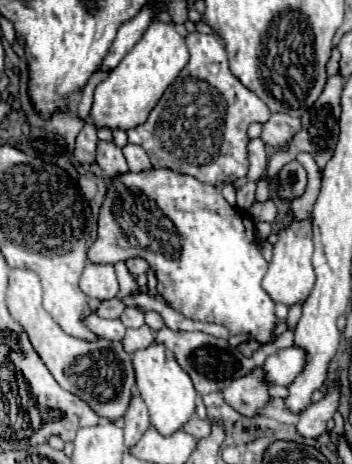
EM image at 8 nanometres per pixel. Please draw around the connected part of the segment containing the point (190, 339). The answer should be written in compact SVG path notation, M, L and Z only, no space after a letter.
M164 327L164 329L160 329L156 333L156 341L162 343L162 345L166 345L172 351L172 355L176 357L176 361L180 363L180 367L190 375L196 391L200 395L206 395L206 393L212 393L212 391L224 391L224 387L228 387L228 383L232 379L238 379L240 375L248 375L248 371L254 371L256 367L262 367L264 359L270 353L290 347L294 343L294 331L288 329L274 343L262 345L260 349L256 349L252 353L252 357L244 357L236 347L230 347L226 339L218 339L218 337L212 337L212 335L206 335L206 333L172 331L172 329Z

